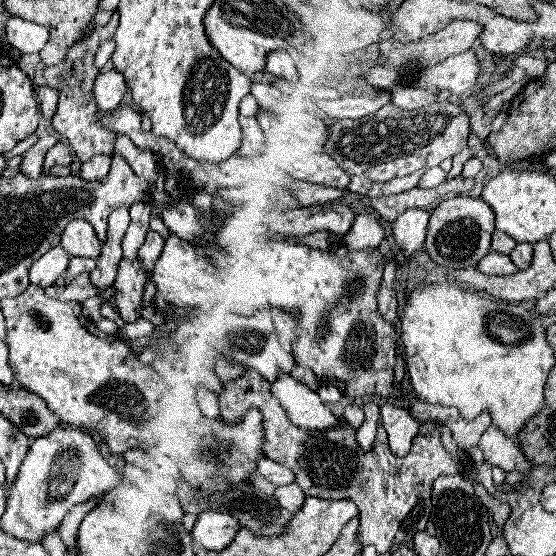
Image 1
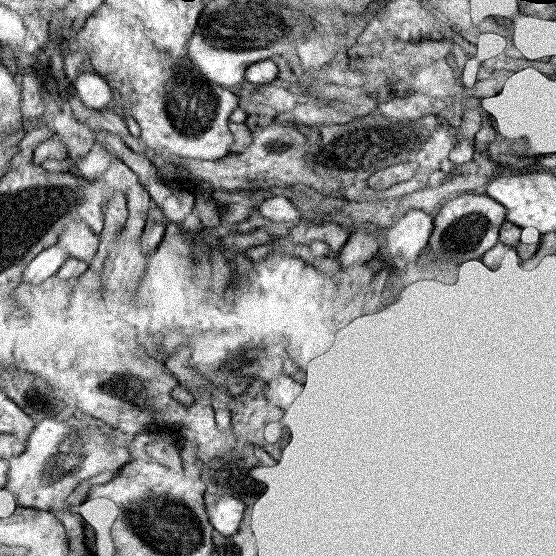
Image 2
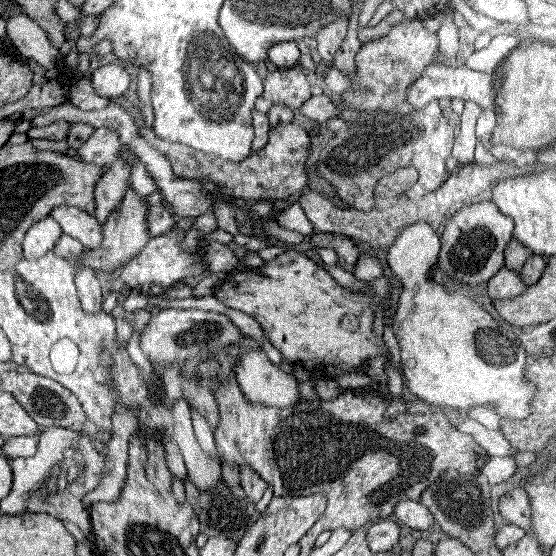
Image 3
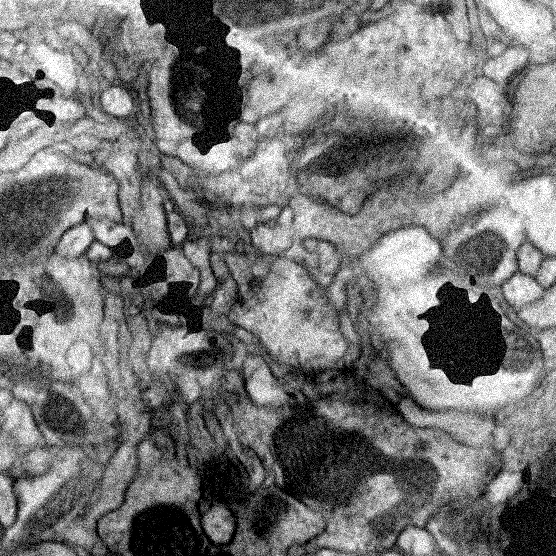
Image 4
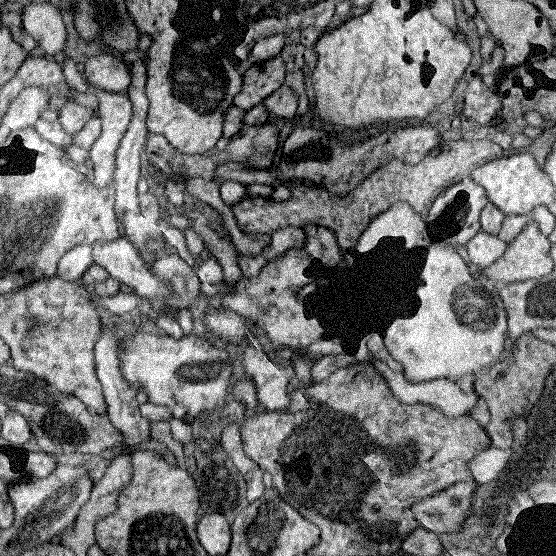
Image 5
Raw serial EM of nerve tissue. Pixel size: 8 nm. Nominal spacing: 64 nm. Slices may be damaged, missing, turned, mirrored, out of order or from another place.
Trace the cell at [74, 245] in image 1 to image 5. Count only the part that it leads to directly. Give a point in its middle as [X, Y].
[120, 260]

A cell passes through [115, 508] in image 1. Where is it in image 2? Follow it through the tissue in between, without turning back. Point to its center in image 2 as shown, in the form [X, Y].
[152, 528]

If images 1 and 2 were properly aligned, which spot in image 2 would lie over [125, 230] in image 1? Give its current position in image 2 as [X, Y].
[124, 224]

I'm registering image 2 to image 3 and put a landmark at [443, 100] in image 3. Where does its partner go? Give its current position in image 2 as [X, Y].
[441, 115]

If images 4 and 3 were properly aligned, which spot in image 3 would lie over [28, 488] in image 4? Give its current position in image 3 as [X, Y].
[22, 465]

